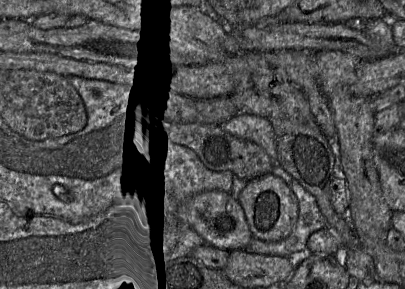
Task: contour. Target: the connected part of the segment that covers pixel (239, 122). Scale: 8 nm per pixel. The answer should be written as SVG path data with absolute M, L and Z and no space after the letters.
M240 112L222 125L229 134L251 141L264 149L276 161L276 139L271 122L267 117Z

